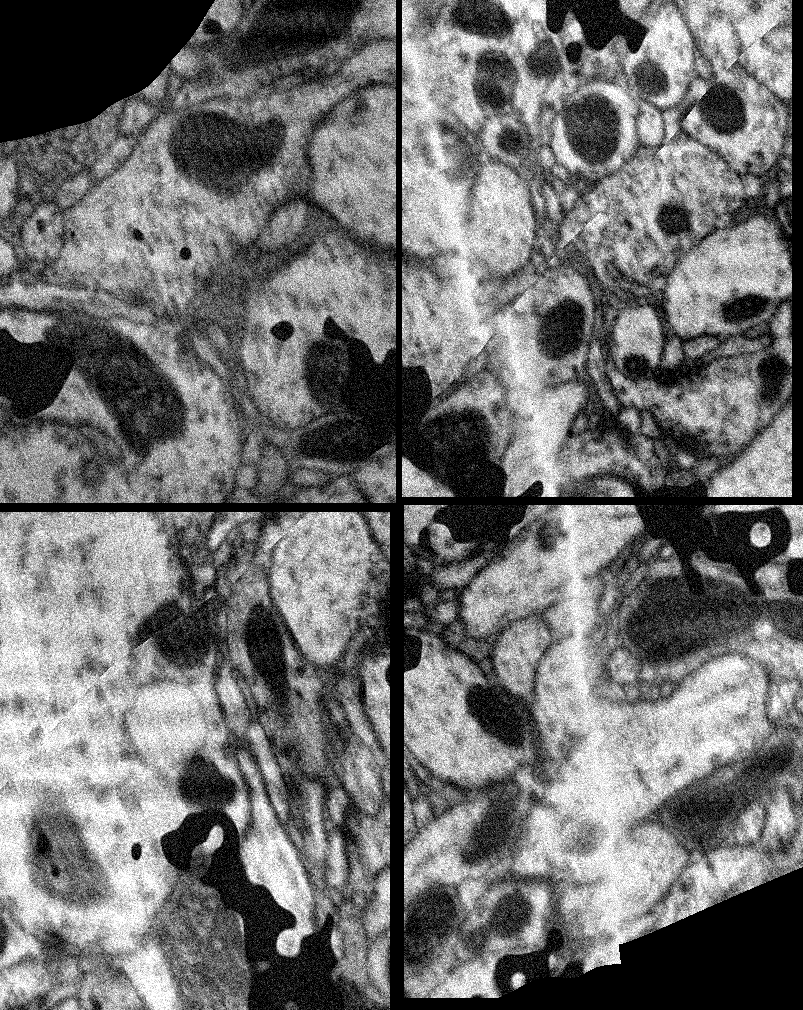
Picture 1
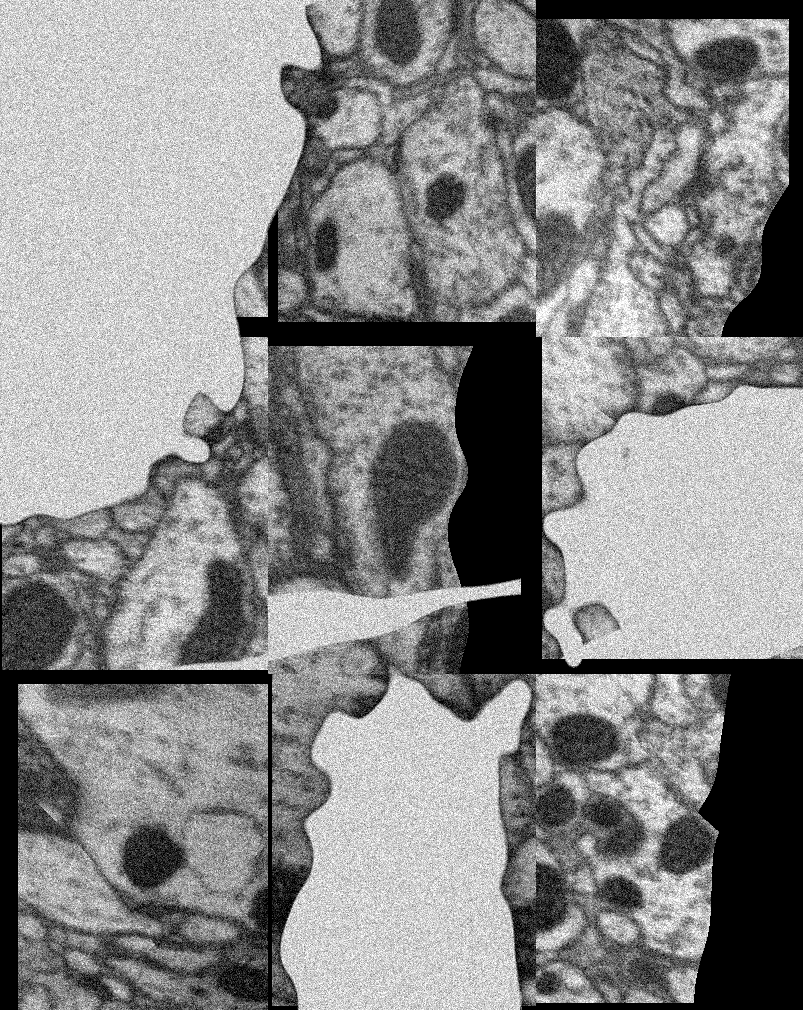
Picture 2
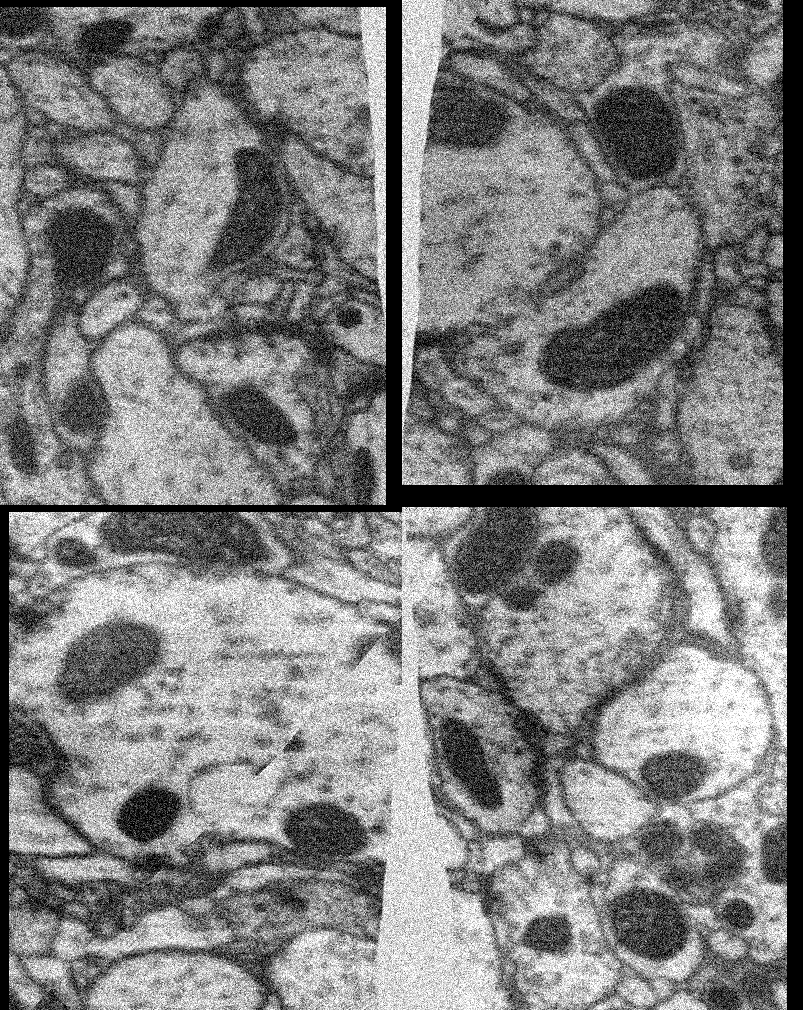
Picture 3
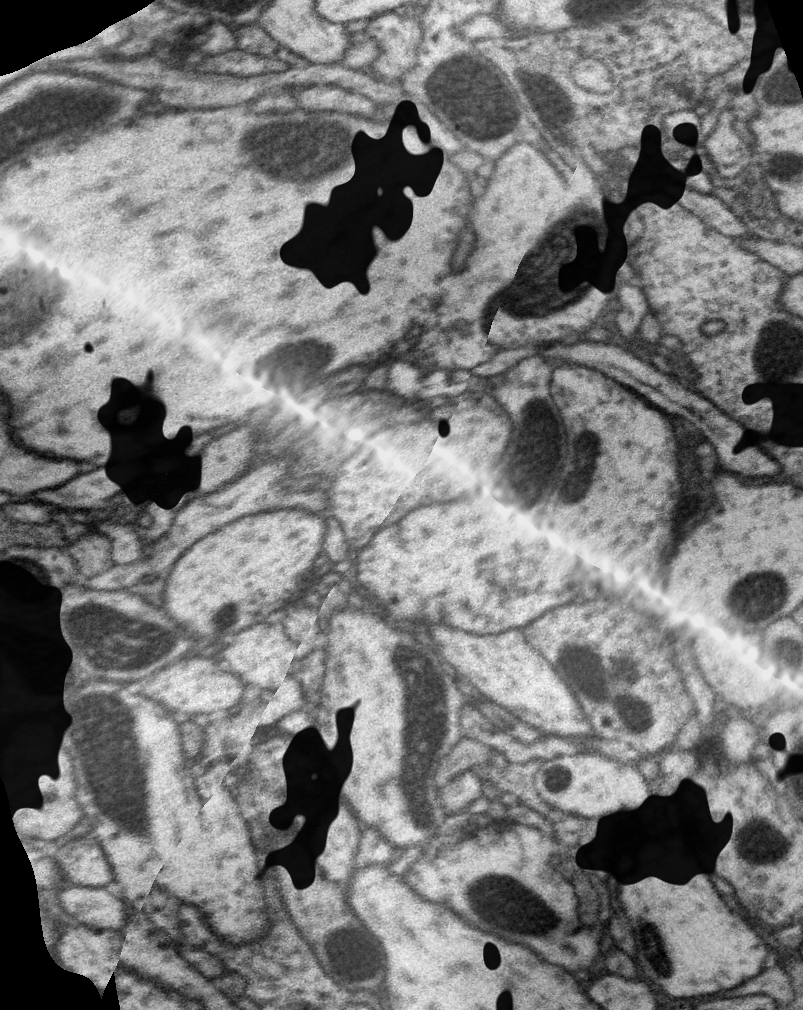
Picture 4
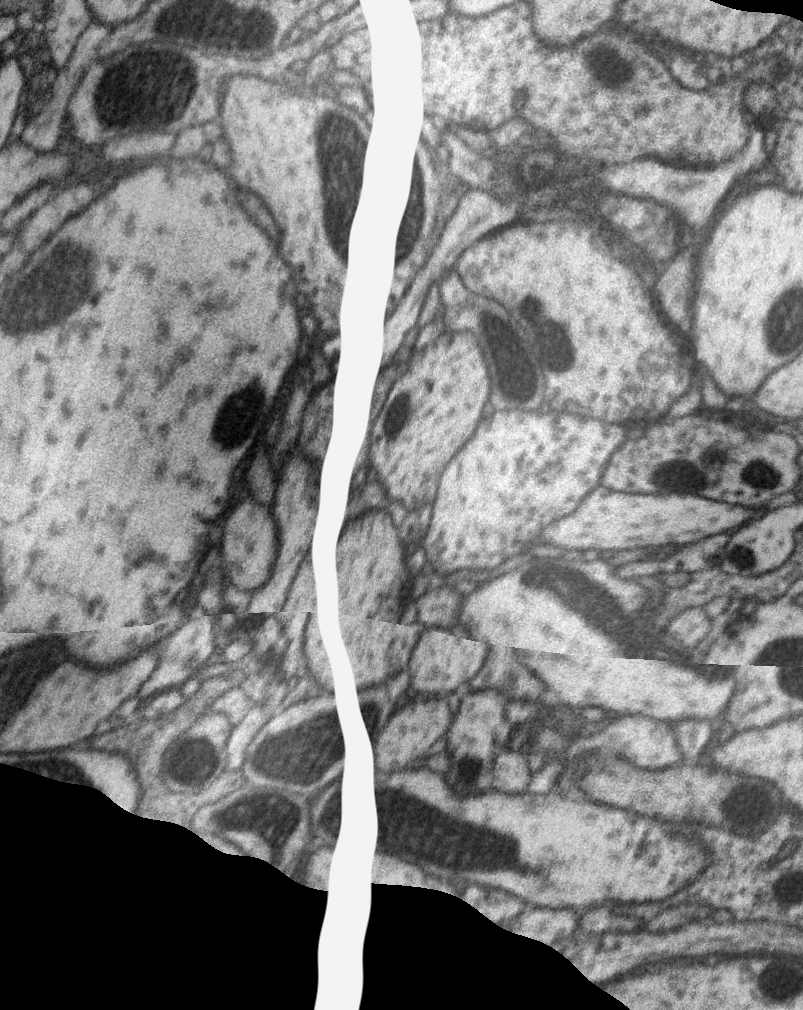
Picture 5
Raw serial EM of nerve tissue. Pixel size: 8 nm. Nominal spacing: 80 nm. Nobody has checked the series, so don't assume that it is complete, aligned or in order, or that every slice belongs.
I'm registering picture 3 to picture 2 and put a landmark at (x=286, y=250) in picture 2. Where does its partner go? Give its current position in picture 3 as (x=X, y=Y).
(x=325, y=469)

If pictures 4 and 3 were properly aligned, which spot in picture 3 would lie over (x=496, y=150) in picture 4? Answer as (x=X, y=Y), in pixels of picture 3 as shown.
(x=636, y=192)

